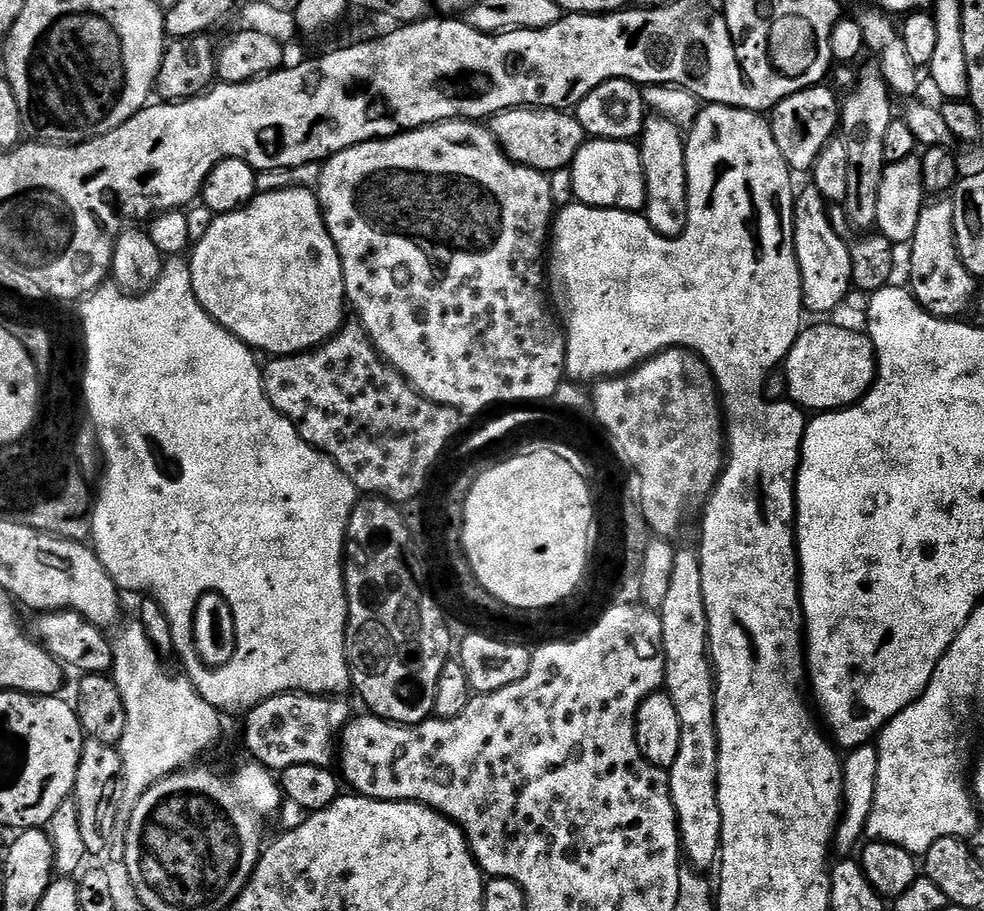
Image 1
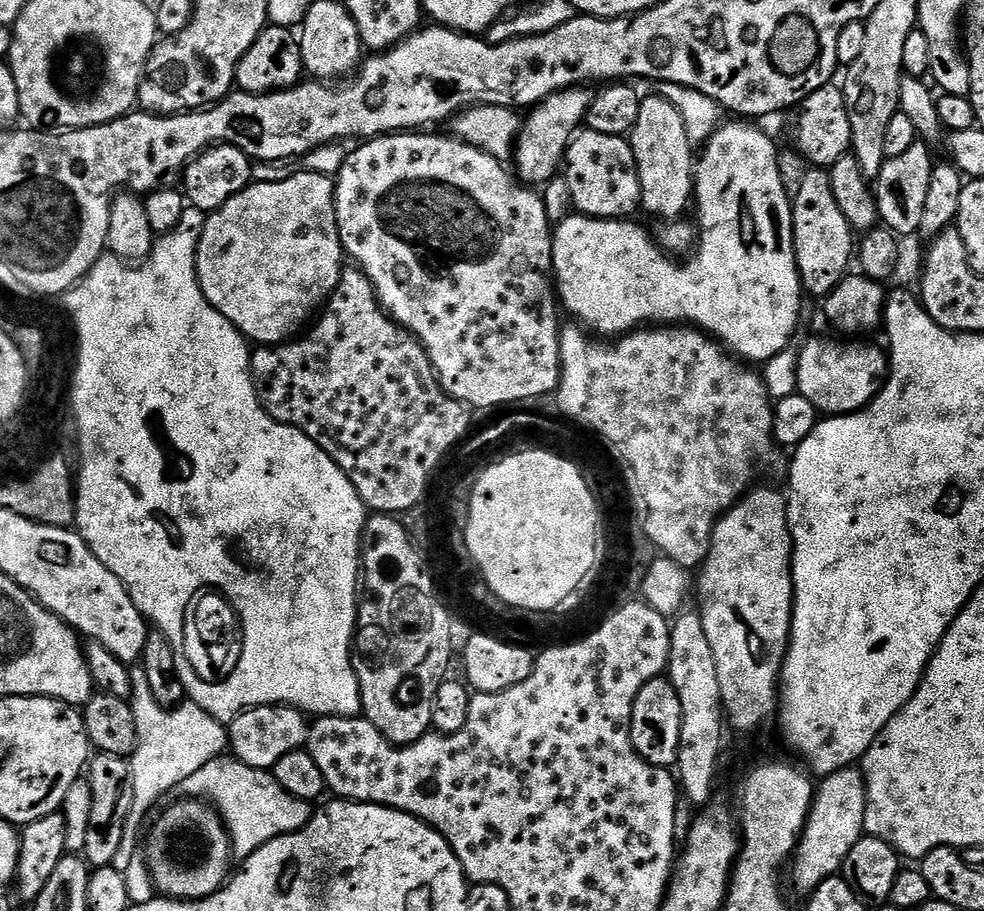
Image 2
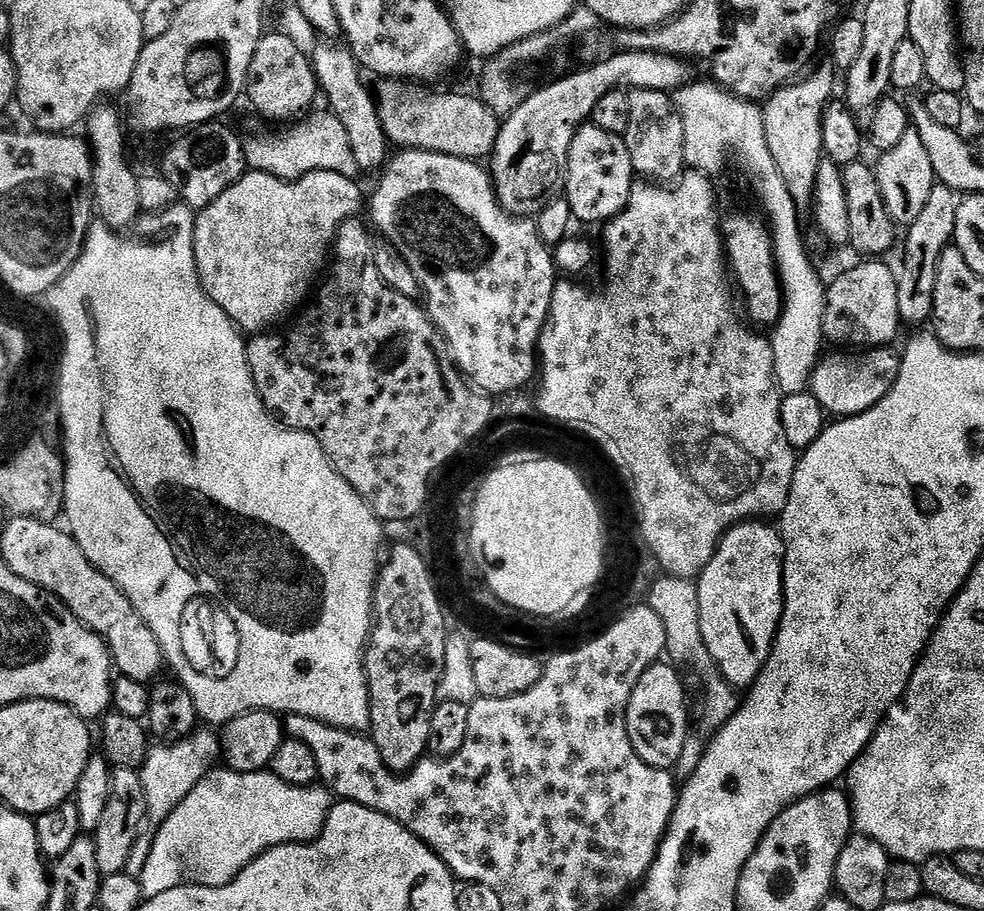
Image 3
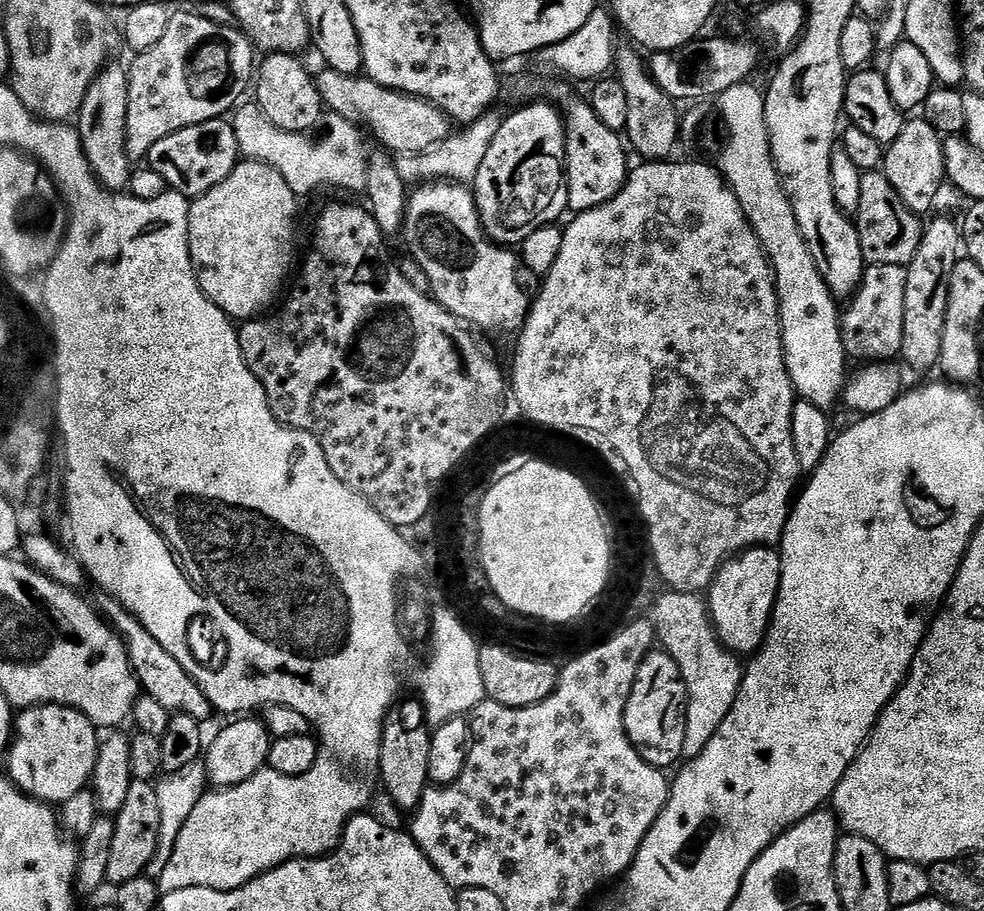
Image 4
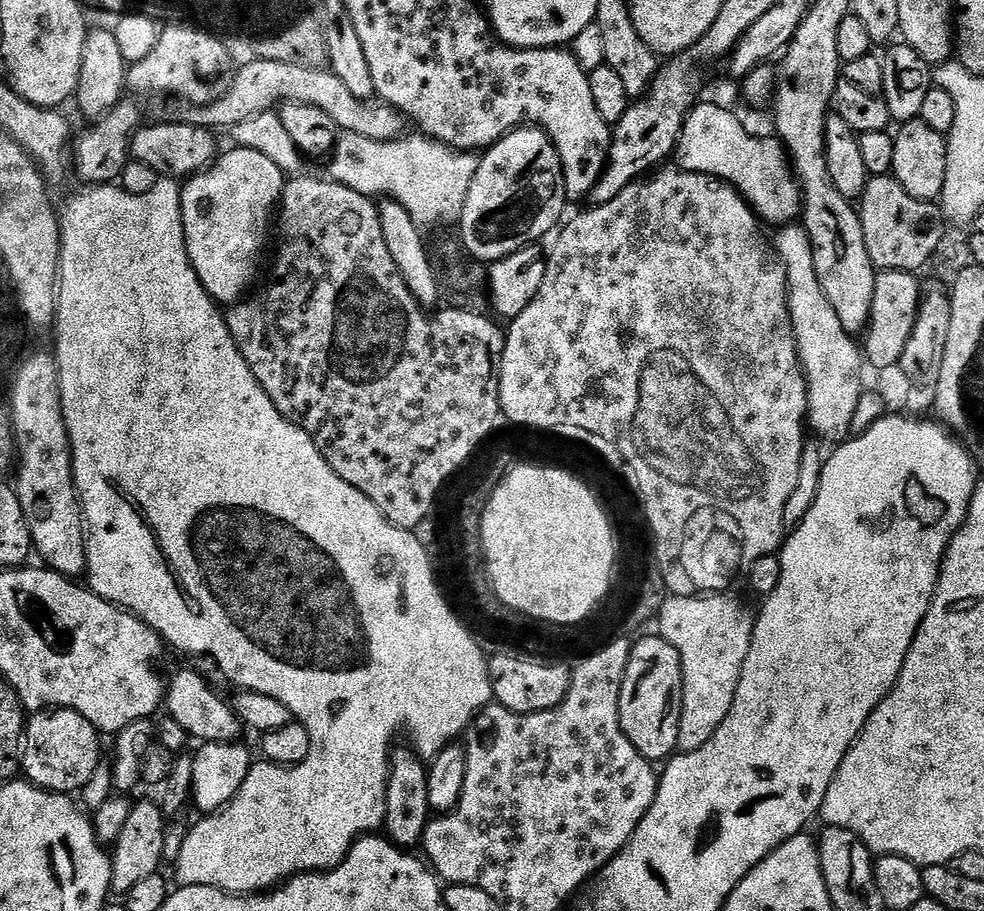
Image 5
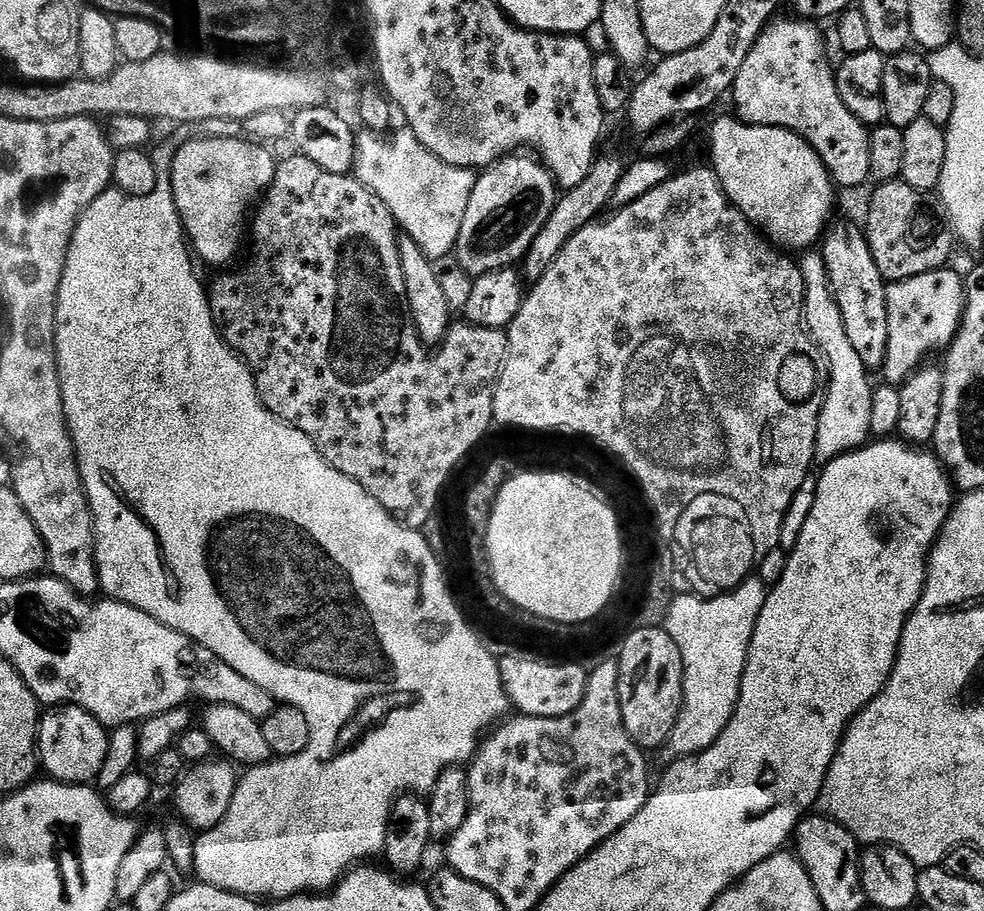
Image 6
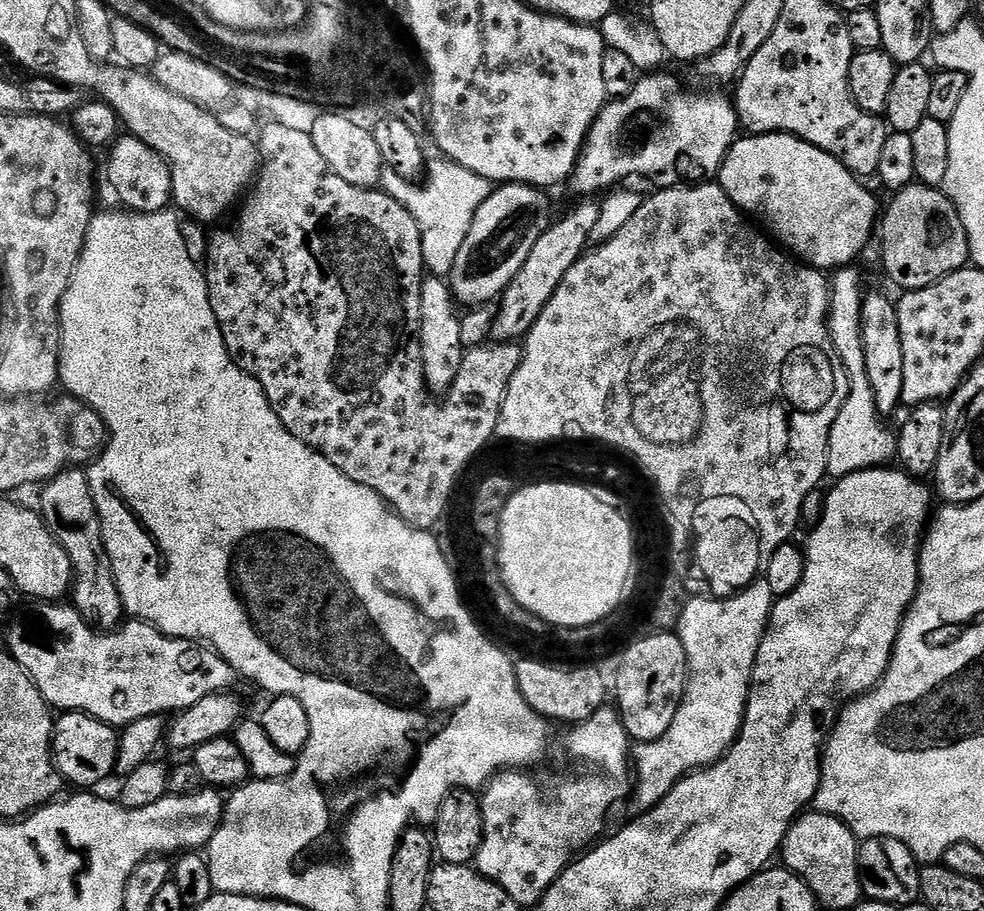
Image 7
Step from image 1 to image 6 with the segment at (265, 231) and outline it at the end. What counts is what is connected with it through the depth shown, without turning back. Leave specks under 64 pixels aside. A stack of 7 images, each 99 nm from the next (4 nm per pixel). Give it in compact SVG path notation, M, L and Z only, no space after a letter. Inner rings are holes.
M193 138L189 144L184 144L177 150L170 173L172 193L187 243L199 259L201 256L206 263L213 264L216 270L231 265L228 263L239 254L240 243L243 240L245 243L246 225L254 205L274 182L277 163L277 157L272 157L262 145L251 144L248 138Z

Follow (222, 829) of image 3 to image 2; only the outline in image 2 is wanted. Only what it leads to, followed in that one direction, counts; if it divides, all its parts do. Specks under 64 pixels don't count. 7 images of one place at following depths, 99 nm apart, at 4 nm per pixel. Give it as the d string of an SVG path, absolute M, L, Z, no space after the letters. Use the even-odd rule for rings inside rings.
M275 782L268 784L200 784L195 795L203 798L213 808L219 809L220 819L228 829L228 839L232 842L233 853L247 858L266 842L291 832L302 830L314 815L314 808L307 800L286 796L282 786Z

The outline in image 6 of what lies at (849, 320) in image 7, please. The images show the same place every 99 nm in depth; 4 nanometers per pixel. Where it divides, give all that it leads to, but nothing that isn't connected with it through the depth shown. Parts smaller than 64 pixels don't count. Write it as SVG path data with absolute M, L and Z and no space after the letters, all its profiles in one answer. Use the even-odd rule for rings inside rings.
M816 250L805 251L799 265L806 286L804 323L828 362L828 394L824 397L824 409L820 412L816 435L816 460L827 462L869 443L868 431L872 428L872 384L868 381L870 369L864 365L862 358L858 358L850 337L846 335L842 310L832 296L823 255Z

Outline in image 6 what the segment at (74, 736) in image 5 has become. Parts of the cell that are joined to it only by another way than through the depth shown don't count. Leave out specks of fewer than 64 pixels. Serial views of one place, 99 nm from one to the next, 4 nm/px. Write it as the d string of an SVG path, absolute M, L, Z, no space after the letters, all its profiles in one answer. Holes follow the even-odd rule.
M73 704L52 706L40 717L40 732L36 735L38 764L58 784L91 785L106 762L110 732L86 710Z

